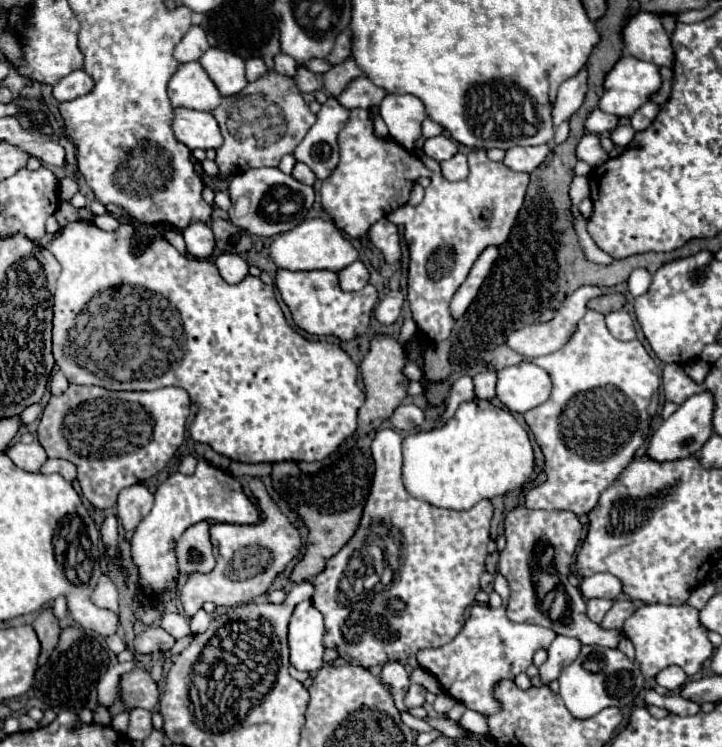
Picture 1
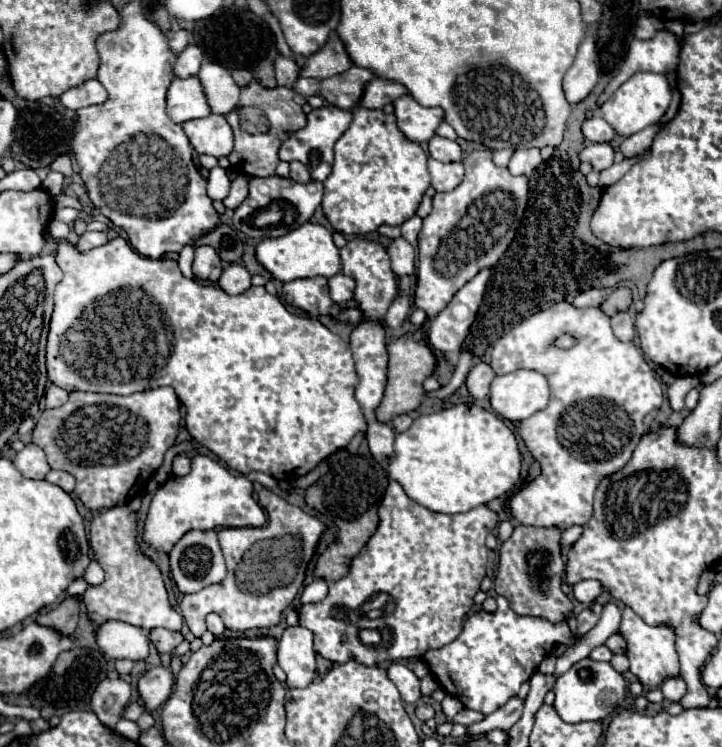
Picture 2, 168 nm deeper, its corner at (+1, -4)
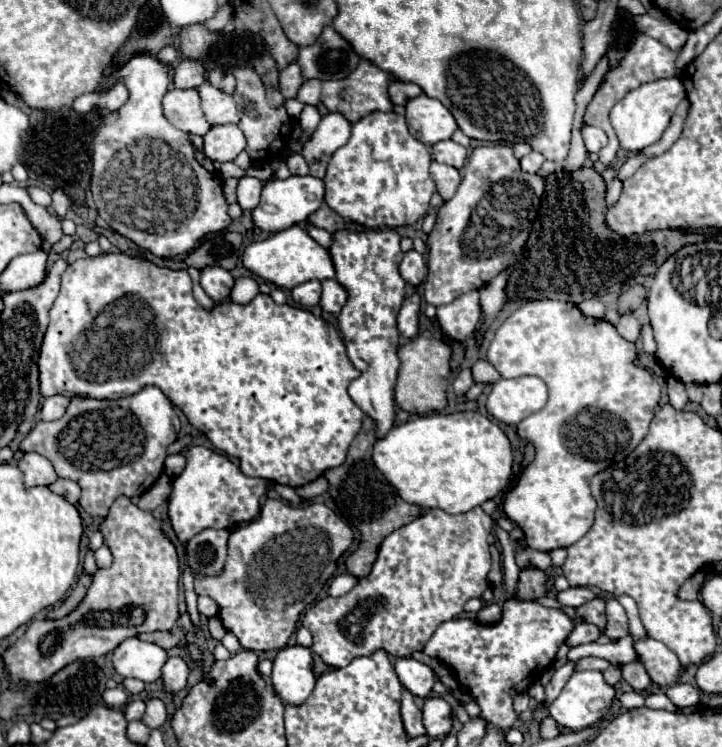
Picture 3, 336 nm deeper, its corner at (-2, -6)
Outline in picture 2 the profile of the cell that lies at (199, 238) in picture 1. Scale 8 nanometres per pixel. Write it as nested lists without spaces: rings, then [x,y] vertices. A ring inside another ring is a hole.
[[[200,246],[200,248],[196,248],[196,258],[194,258],[192,270],[194,270],[194,276],[198,280],[216,284],[224,266],[222,266],[222,260],[212,246]]]

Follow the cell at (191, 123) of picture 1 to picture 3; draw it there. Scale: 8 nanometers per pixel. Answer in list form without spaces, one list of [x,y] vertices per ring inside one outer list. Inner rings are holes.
[[[237,124],[211,126],[203,136],[203,152],[209,160],[229,162],[245,148],[245,136]]]

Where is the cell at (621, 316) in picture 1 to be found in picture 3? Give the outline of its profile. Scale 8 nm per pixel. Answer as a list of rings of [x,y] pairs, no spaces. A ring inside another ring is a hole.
[[[623,314],[619,318],[619,322],[617,322],[617,332],[629,342],[637,340],[639,330],[641,330],[641,326],[639,326],[639,322],[637,322],[637,318],[633,314]]]

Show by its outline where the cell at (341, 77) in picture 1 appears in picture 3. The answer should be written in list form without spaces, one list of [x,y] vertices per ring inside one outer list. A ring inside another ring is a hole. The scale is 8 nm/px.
[[[361,60],[359,66],[355,68],[355,72],[351,72],[351,76],[343,78],[343,80],[325,80],[323,82],[323,94],[321,94],[321,102],[325,104],[325,108],[329,112],[339,112],[343,116],[347,116],[349,122],[357,122],[363,116],[381,110],[381,112],[389,112],[393,110],[393,104],[389,100],[387,94],[387,86],[389,86],[389,74],[375,68],[371,62]]]

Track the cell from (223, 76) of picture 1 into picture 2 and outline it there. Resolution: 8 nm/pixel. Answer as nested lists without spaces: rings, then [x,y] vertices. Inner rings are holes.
[[[204,62],[198,72],[200,84],[204,86],[204,94],[208,98],[208,106],[212,114],[228,114],[238,106],[240,88],[232,80],[230,72],[214,62]]]

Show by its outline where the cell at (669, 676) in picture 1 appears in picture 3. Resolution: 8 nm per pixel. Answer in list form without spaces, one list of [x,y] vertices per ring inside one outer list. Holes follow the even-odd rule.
[[[675,682],[673,686],[669,686],[665,690],[667,698],[677,706],[677,708],[687,708],[687,706],[697,706],[699,704],[699,690],[691,684],[683,684],[683,682]]]

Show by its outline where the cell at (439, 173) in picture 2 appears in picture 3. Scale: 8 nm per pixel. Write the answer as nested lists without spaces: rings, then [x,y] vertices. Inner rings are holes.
[[[431,162],[431,178],[435,180],[437,192],[441,194],[443,200],[451,200],[451,196],[457,192],[461,184],[461,174],[457,168],[441,164],[441,162]]]

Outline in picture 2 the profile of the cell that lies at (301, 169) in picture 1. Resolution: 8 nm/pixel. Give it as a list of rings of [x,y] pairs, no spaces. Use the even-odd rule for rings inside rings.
[[[292,162],[290,164],[290,178],[296,182],[310,182],[310,174],[302,162]]]

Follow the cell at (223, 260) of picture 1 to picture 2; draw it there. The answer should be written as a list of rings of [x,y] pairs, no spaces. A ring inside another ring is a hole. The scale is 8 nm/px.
[[[230,264],[224,268],[224,272],[218,280],[218,286],[230,296],[242,294],[244,290],[250,288],[250,274],[242,264]]]

